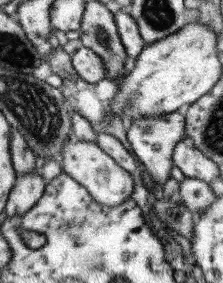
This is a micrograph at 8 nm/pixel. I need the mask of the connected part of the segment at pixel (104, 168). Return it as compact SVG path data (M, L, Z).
M69 136L61 147L61 166L75 182L78 182L99 204L114 207L129 199L133 192L133 181L129 173L121 168L108 154L95 143Z

